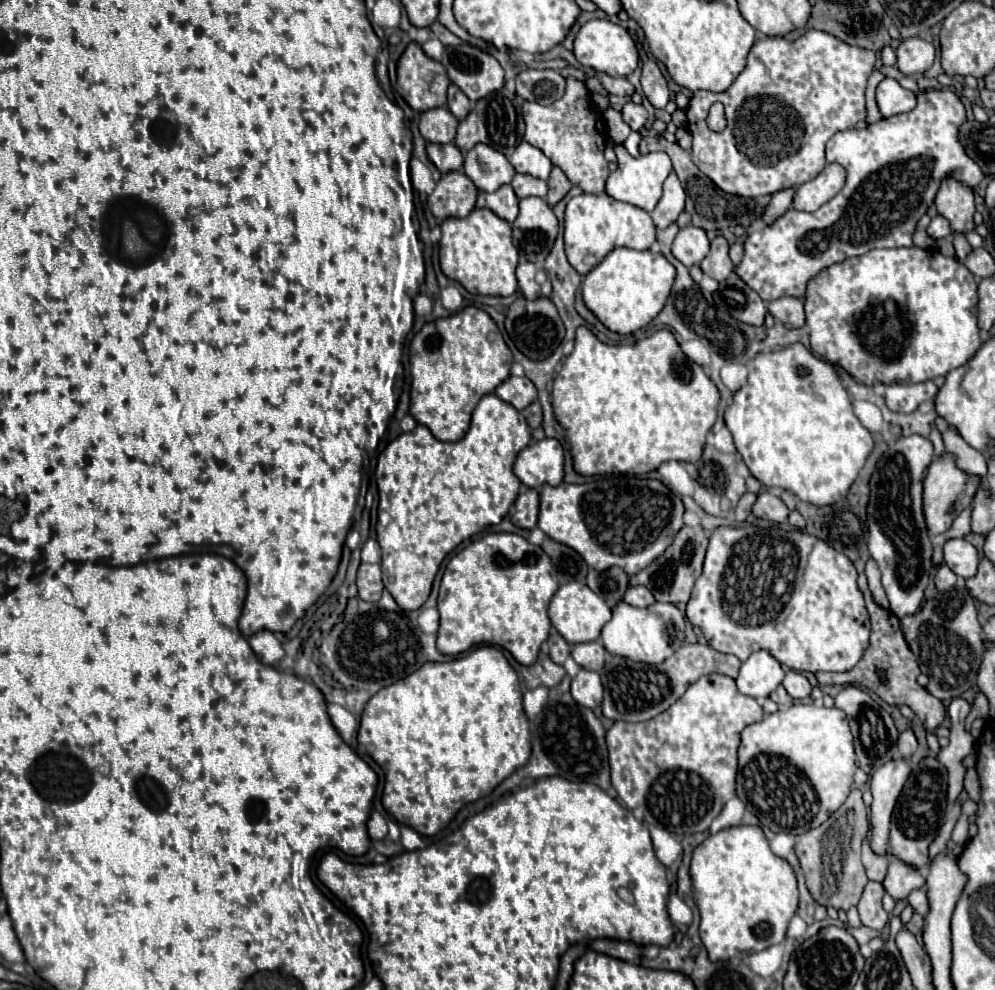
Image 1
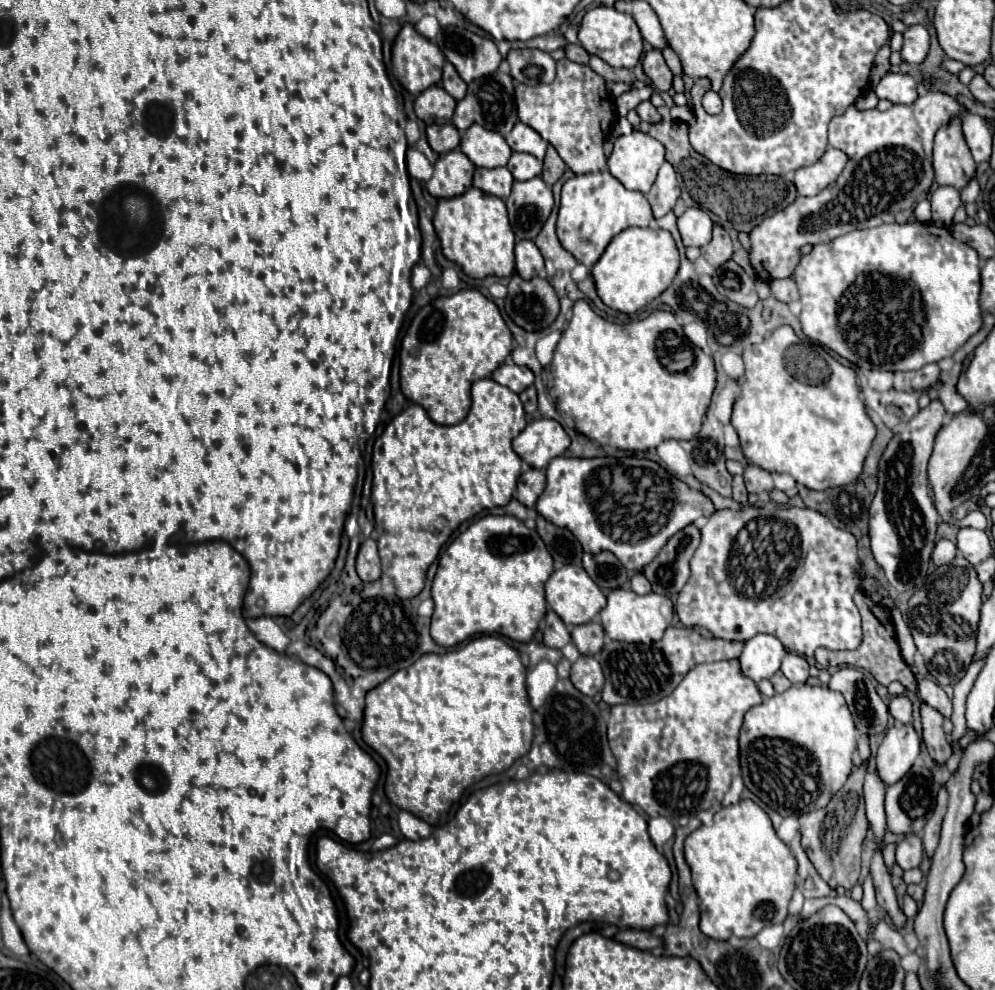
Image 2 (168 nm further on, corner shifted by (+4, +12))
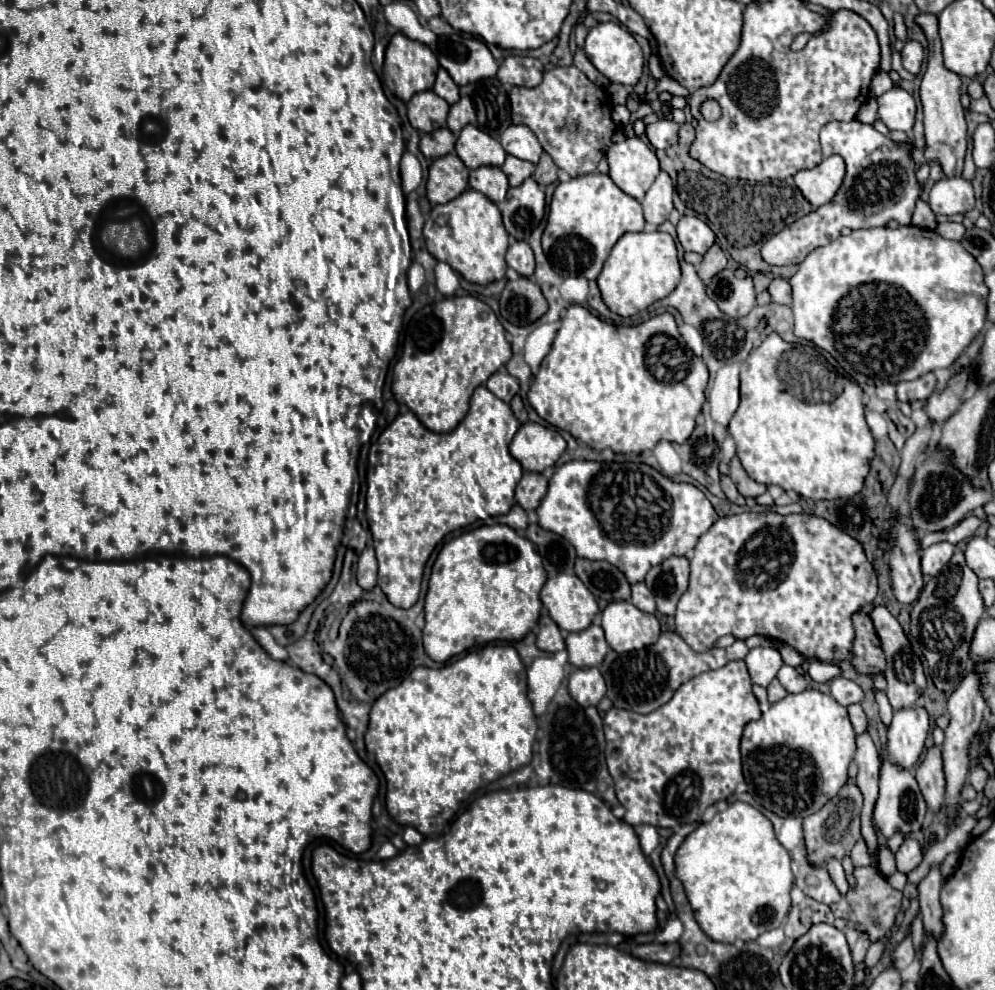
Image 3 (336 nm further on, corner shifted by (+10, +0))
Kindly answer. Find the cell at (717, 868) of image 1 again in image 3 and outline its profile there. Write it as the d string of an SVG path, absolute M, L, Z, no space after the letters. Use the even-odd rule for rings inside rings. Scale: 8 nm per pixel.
M734 802L730 808L714 814L710 822L702 822L694 832L686 836L676 852L678 878L684 884L688 902L694 910L694 918L704 934L714 942L734 944L736 940L756 940L762 932L782 926L790 910L790 890L794 874L790 868L790 854L774 836L772 822L746 802Z

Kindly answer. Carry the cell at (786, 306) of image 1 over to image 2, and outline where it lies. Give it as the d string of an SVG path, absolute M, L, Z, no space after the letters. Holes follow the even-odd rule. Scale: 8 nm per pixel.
M794 278L772 280L770 288L772 288L772 296L776 296L782 302L794 302L794 300L798 300L798 286L796 286Z

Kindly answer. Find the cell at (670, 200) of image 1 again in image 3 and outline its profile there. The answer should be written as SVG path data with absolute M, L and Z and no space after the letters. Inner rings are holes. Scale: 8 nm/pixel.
M660 172L658 178L654 180L654 184L650 186L650 190L646 192L644 200L642 200L644 218L650 226L656 228L664 220L668 220L668 214L674 208L672 194L674 194L674 186L672 186L670 176L666 172Z

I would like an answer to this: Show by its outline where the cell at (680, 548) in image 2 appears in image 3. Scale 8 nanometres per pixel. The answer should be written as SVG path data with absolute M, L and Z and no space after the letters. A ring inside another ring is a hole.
M670 556L648 572L646 586L654 594L656 608L662 614L674 614L680 596L688 590L688 572L690 568L686 556Z

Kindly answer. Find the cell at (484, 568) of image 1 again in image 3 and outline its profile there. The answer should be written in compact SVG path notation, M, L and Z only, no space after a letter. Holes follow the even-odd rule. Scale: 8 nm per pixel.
M504 524L480 526L452 538L440 550L426 594L424 650L434 662L446 662L488 642L518 642L538 622L540 590L546 570L536 546Z

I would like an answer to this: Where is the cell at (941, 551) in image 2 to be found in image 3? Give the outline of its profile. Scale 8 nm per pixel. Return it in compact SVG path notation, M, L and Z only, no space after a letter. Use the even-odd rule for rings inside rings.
M948 542L932 544L930 548L922 550L922 572L928 576L938 574L942 570L942 566L950 562L954 550L956 550L956 546L948 544Z

